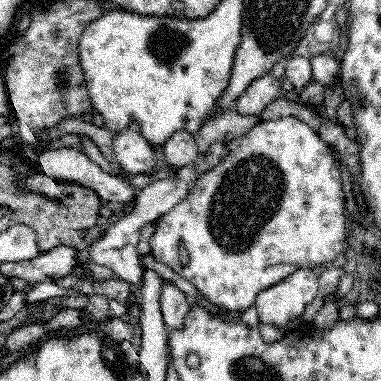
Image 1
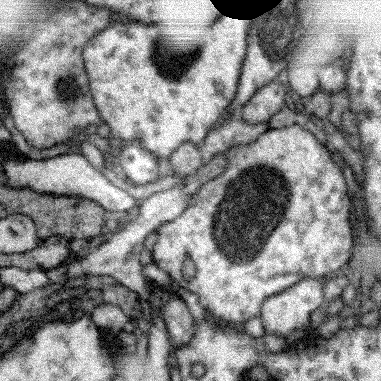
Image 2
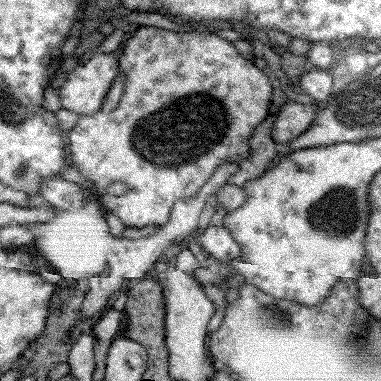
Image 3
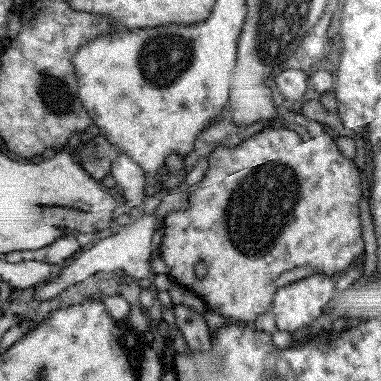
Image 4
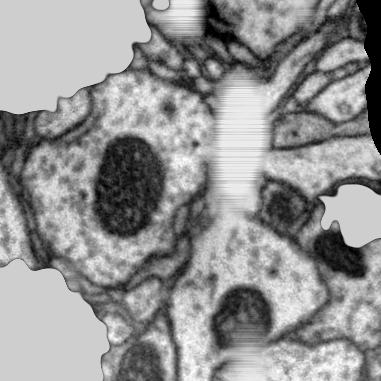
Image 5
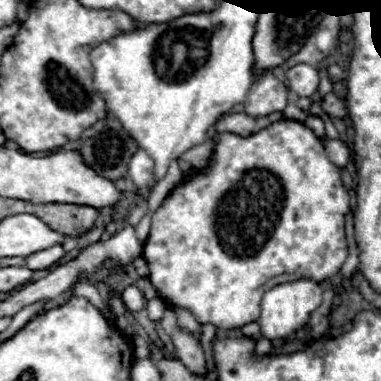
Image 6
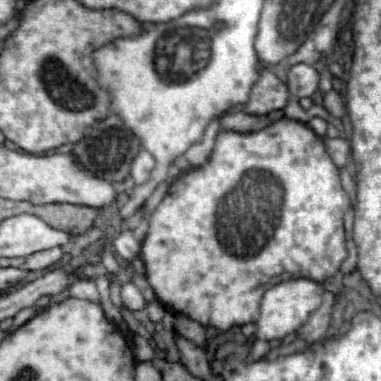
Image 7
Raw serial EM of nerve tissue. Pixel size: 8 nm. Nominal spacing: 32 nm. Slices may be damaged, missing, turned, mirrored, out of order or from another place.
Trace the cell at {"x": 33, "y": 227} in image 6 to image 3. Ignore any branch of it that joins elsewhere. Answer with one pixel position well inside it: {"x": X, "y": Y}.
{"x": 125, "y": 364}

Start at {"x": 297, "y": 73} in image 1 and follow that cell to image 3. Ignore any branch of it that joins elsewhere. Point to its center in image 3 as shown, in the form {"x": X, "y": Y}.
{"x": 317, "y": 83}

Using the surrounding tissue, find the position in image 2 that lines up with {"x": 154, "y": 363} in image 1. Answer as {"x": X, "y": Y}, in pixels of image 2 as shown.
{"x": 159, "y": 373}

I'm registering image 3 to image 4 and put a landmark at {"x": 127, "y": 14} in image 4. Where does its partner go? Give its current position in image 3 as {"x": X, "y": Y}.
{"x": 378, "y": 253}

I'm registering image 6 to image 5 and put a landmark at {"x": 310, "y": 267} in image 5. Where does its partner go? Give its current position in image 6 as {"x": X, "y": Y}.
{"x": 98, "y": 83}

